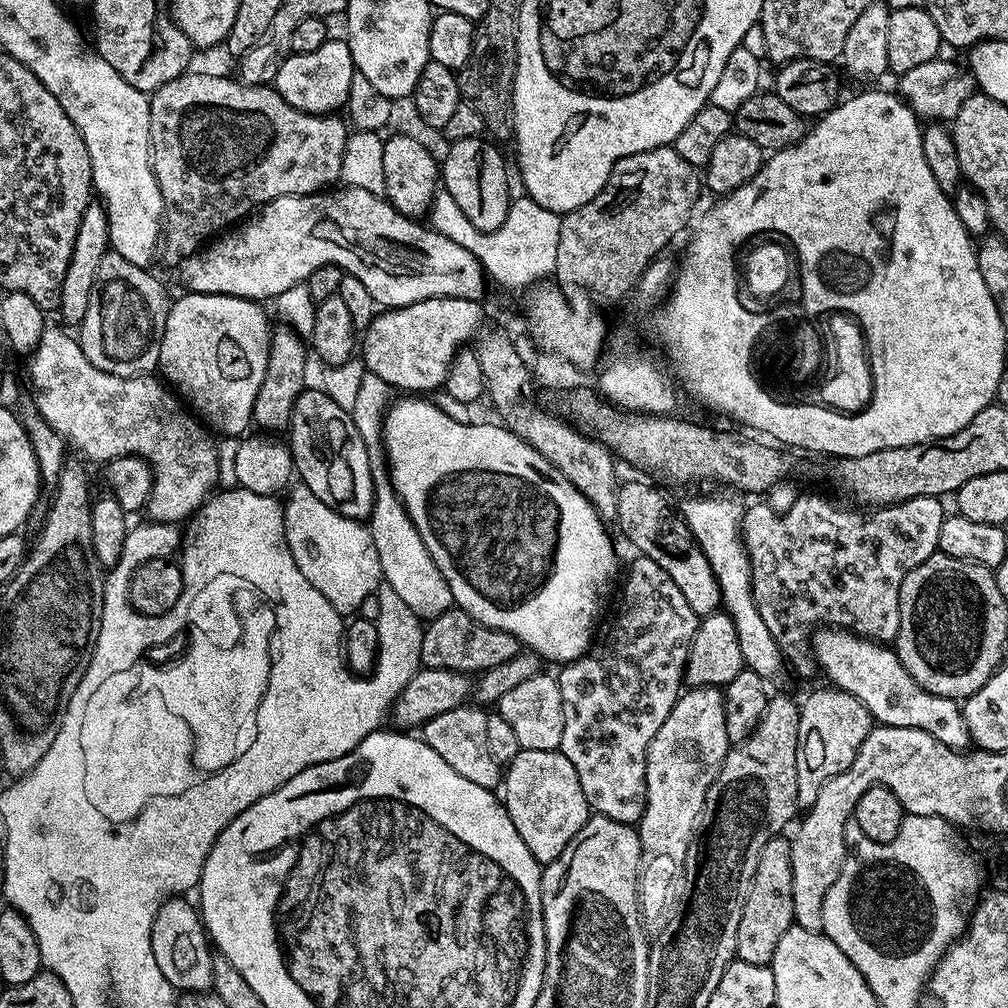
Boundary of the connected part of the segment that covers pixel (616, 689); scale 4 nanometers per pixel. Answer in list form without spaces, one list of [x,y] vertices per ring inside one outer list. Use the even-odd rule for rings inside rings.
[[[637,555],[635,559],[624,580],[620,617],[609,630],[608,637],[577,660],[563,665],[558,672],[564,715],[558,751],[570,758],[570,766],[574,766],[578,782],[582,782],[582,794],[586,794],[589,809],[614,818],[614,822],[633,826],[639,825],[646,806],[646,753],[654,734],[658,734],[662,722],[670,718],[670,710],[674,710],[681,694],[684,667],[698,623],[698,617],[670,575],[644,555]]]

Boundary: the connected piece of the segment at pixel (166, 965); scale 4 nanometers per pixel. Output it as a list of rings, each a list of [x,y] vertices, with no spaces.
[[[183,895],[173,896],[160,905],[154,918],[150,942],[154,958],[158,962],[158,970],[162,970],[172,989],[181,993],[206,992],[212,986],[214,952],[210,947],[208,933],[204,931],[204,921],[200,918],[197,905],[184,899],[188,898]]]

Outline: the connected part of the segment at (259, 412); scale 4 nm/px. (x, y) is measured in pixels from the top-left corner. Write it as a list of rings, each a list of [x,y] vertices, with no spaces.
[[[273,327],[268,338],[266,374],[258,390],[258,398],[254,398],[252,411],[252,424],[268,434],[280,434],[283,428],[285,431],[291,425],[294,402],[306,388],[304,379],[308,376],[308,356],[310,360],[309,349],[301,336],[292,327],[279,327]]]

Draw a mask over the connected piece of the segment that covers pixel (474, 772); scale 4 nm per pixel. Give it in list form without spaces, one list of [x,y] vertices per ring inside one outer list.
[[[465,706],[446,710],[446,714],[438,714],[438,718],[430,718],[422,725],[422,739],[434,750],[434,754],[442,757],[446,766],[454,769],[454,774],[462,774],[474,786],[482,786],[493,790],[502,784],[502,765],[490,754],[489,743],[486,742],[486,722],[489,713],[480,706]]]

